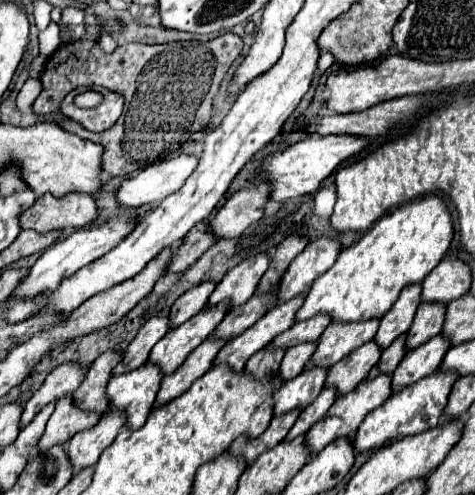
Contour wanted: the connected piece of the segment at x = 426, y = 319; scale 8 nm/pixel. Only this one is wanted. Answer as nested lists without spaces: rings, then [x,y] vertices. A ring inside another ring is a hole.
[[[420,303],[414,323],[406,333],[408,335],[406,337],[406,351],[412,351],[412,349],[424,345],[434,335],[438,335],[444,325],[444,315],[446,315],[446,305]]]

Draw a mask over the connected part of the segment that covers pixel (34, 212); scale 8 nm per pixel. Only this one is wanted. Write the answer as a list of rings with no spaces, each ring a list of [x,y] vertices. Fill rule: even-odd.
[[[42,195],[36,203],[20,215],[22,229],[48,233],[54,229],[82,229],[90,227],[98,219],[98,205],[90,195],[66,195],[56,199],[54,195]]]

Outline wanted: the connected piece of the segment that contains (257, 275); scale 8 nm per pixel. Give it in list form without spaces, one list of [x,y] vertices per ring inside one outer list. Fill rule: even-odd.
[[[254,255],[242,261],[240,265],[230,269],[224,275],[224,279],[216,285],[216,289],[208,299],[208,307],[226,299],[230,301],[230,309],[246,303],[254,295],[256,285],[266,269],[268,269],[268,255]]]

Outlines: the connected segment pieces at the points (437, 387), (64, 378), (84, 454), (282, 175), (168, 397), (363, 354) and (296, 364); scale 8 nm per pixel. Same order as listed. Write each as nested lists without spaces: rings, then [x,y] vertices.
[[[432,373],[424,379],[420,379],[418,383],[402,389],[400,393],[390,395],[380,407],[376,407],[366,421],[362,421],[362,425],[358,427],[356,435],[352,437],[352,449],[354,453],[368,453],[376,447],[388,445],[394,439],[400,437],[408,437],[414,433],[424,433],[426,429],[432,429],[440,423],[442,419],[442,411],[448,403],[448,393],[454,385],[454,373]]]
[[[72,363],[58,365],[52,373],[48,373],[42,387],[24,405],[24,411],[20,417],[20,429],[24,429],[40,413],[42,407],[66,397],[66,393],[72,393],[82,383],[84,375],[86,375],[86,369]]]
[[[108,413],[92,429],[74,435],[66,445],[66,453],[74,473],[92,467],[98,461],[100,453],[116,439],[122,425],[124,425],[124,415]]]
[[[312,135],[300,143],[290,145],[288,149],[266,157],[264,161],[264,177],[274,183],[274,189],[270,193],[272,199],[284,201],[308,193],[316,193],[324,179],[328,179],[346,159],[358,155],[370,145],[370,139],[366,137],[354,137],[354,135]]]
[[[204,341],[200,347],[196,347],[186,361],[168,377],[162,379],[154,407],[160,407],[164,403],[170,403],[178,395],[182,395],[198,377],[202,377],[210,367],[216,357],[216,353],[222,349],[222,341]]]
[[[374,341],[362,345],[358,351],[352,351],[352,355],[342,359],[342,363],[330,367],[326,387],[336,387],[336,397],[350,393],[360,381],[366,379],[368,371],[378,363],[380,353],[382,351],[378,351],[378,345]]]
[[[302,343],[302,345],[296,345],[292,349],[286,351],[284,359],[282,359],[282,365],[280,365],[280,371],[278,371],[278,377],[280,381],[290,381],[294,379],[298,373],[302,373],[304,365],[308,363],[310,359],[310,353],[314,353],[314,347],[316,343]]]

